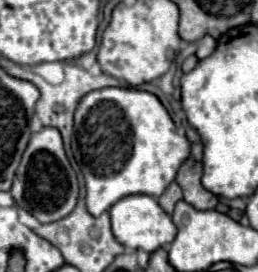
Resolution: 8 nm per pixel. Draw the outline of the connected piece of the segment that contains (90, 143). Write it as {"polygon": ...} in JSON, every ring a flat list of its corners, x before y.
{"polygon":[[106,87,90,91,76,107,74,113,74,133,72,133,72,153,80,165,86,181,86,207,94,217,106,213,118,199,134,193,146,193,160,197,164,189,176,179,180,165,190,155,190,141,186,135,176,131,174,121,170,119,164,105,156,95,140,89,120,89]]}

